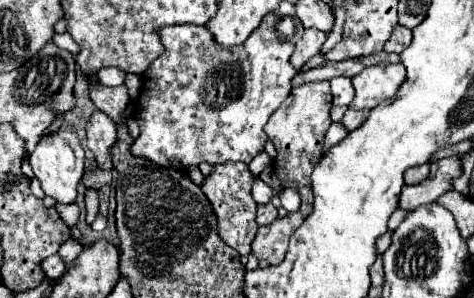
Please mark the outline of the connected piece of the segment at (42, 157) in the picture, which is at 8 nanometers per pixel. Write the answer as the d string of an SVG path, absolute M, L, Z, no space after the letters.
M60 129L54 135L46 135L38 141L36 149L28 155L28 163L40 181L44 195L56 199L56 203L74 203L76 201L76 187L84 173L84 149L80 139L74 131Z

